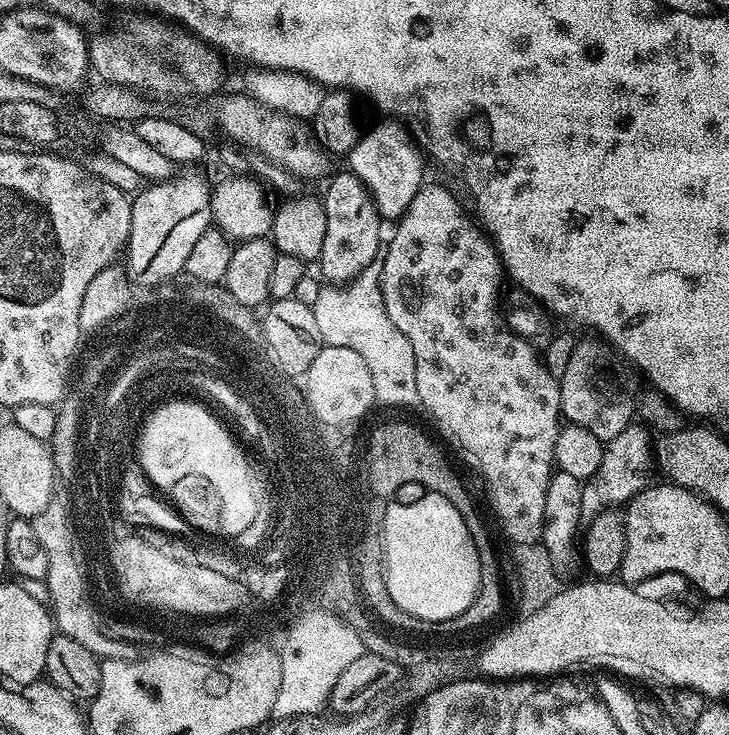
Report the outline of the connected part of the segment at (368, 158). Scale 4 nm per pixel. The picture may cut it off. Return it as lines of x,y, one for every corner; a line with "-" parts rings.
388,118
385,124
376,124
365,131
360,141
350,150
346,157
347,167
364,183
372,195
378,214
385,221
395,222
406,214
406,206
414,202
414,194
426,183
422,152
414,143
409,129
403,123

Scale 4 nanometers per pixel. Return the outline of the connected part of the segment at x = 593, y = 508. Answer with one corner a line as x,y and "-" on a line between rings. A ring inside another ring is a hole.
633,422
626,430
622,430
622,434
618,434
618,438
607,441
598,474
582,483
581,521
591,522
604,512
623,509
638,494
642,494
642,490
650,487
654,480
654,440
648,435
650,432
647,427

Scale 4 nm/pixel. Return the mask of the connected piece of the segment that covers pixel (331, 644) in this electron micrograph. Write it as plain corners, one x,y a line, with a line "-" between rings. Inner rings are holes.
314,614
313,618
304,621
292,632
285,645
283,669
280,671
279,690
274,700
272,716
275,719
284,719
292,716
319,715
327,707
330,690
338,680
342,668
354,662
364,651
360,632
345,622
338,622
336,615

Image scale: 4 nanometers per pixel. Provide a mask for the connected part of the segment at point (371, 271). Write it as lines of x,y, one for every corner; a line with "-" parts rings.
371,264
356,276
351,284
343,286
324,286
318,294
318,302
311,304
314,319
318,321
318,334
328,346
346,346
364,352
369,356
369,364
375,372
378,384
398,384
398,380
414,380
416,363
414,346
390,322
380,289
380,264

